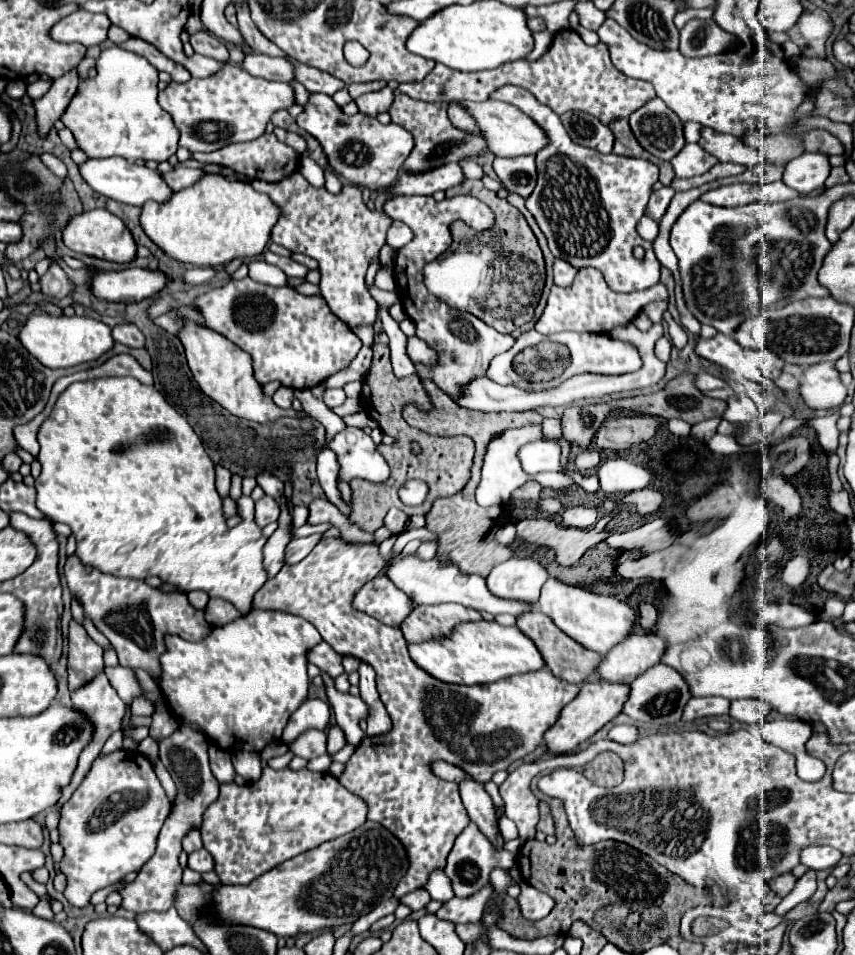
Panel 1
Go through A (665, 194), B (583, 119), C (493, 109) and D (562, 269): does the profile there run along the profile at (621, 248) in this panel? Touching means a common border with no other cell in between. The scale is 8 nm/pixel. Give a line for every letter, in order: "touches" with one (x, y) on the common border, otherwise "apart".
A: touches (648, 201)
B: touches (580, 143)
C: touches (527, 116)
D: touches (567, 261)

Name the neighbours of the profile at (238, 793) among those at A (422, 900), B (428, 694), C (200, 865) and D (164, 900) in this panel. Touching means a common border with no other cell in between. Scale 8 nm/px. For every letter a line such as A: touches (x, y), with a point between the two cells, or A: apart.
A: apart
B: touches (356, 795)
C: touches (212, 856)
D: touches (210, 804)

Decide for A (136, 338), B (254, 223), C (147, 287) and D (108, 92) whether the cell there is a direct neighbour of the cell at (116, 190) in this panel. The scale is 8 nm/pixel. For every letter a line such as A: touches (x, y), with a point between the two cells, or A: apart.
A: apart
B: touches (158, 201)
C: apart
D: touches (113, 156)

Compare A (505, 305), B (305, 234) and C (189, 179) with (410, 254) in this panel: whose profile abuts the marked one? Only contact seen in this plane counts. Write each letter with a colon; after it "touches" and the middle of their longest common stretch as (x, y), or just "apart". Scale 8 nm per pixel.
A: touches (445, 301)
B: touches (388, 215)
C: apart

